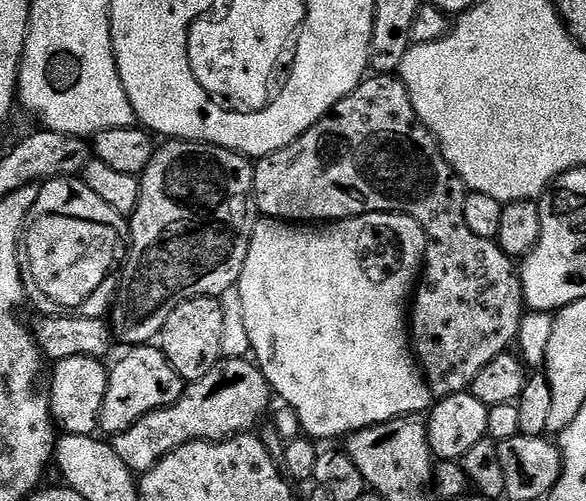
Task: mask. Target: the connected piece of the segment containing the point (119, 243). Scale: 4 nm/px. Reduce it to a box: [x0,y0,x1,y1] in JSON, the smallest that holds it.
[20,177,130,318]

